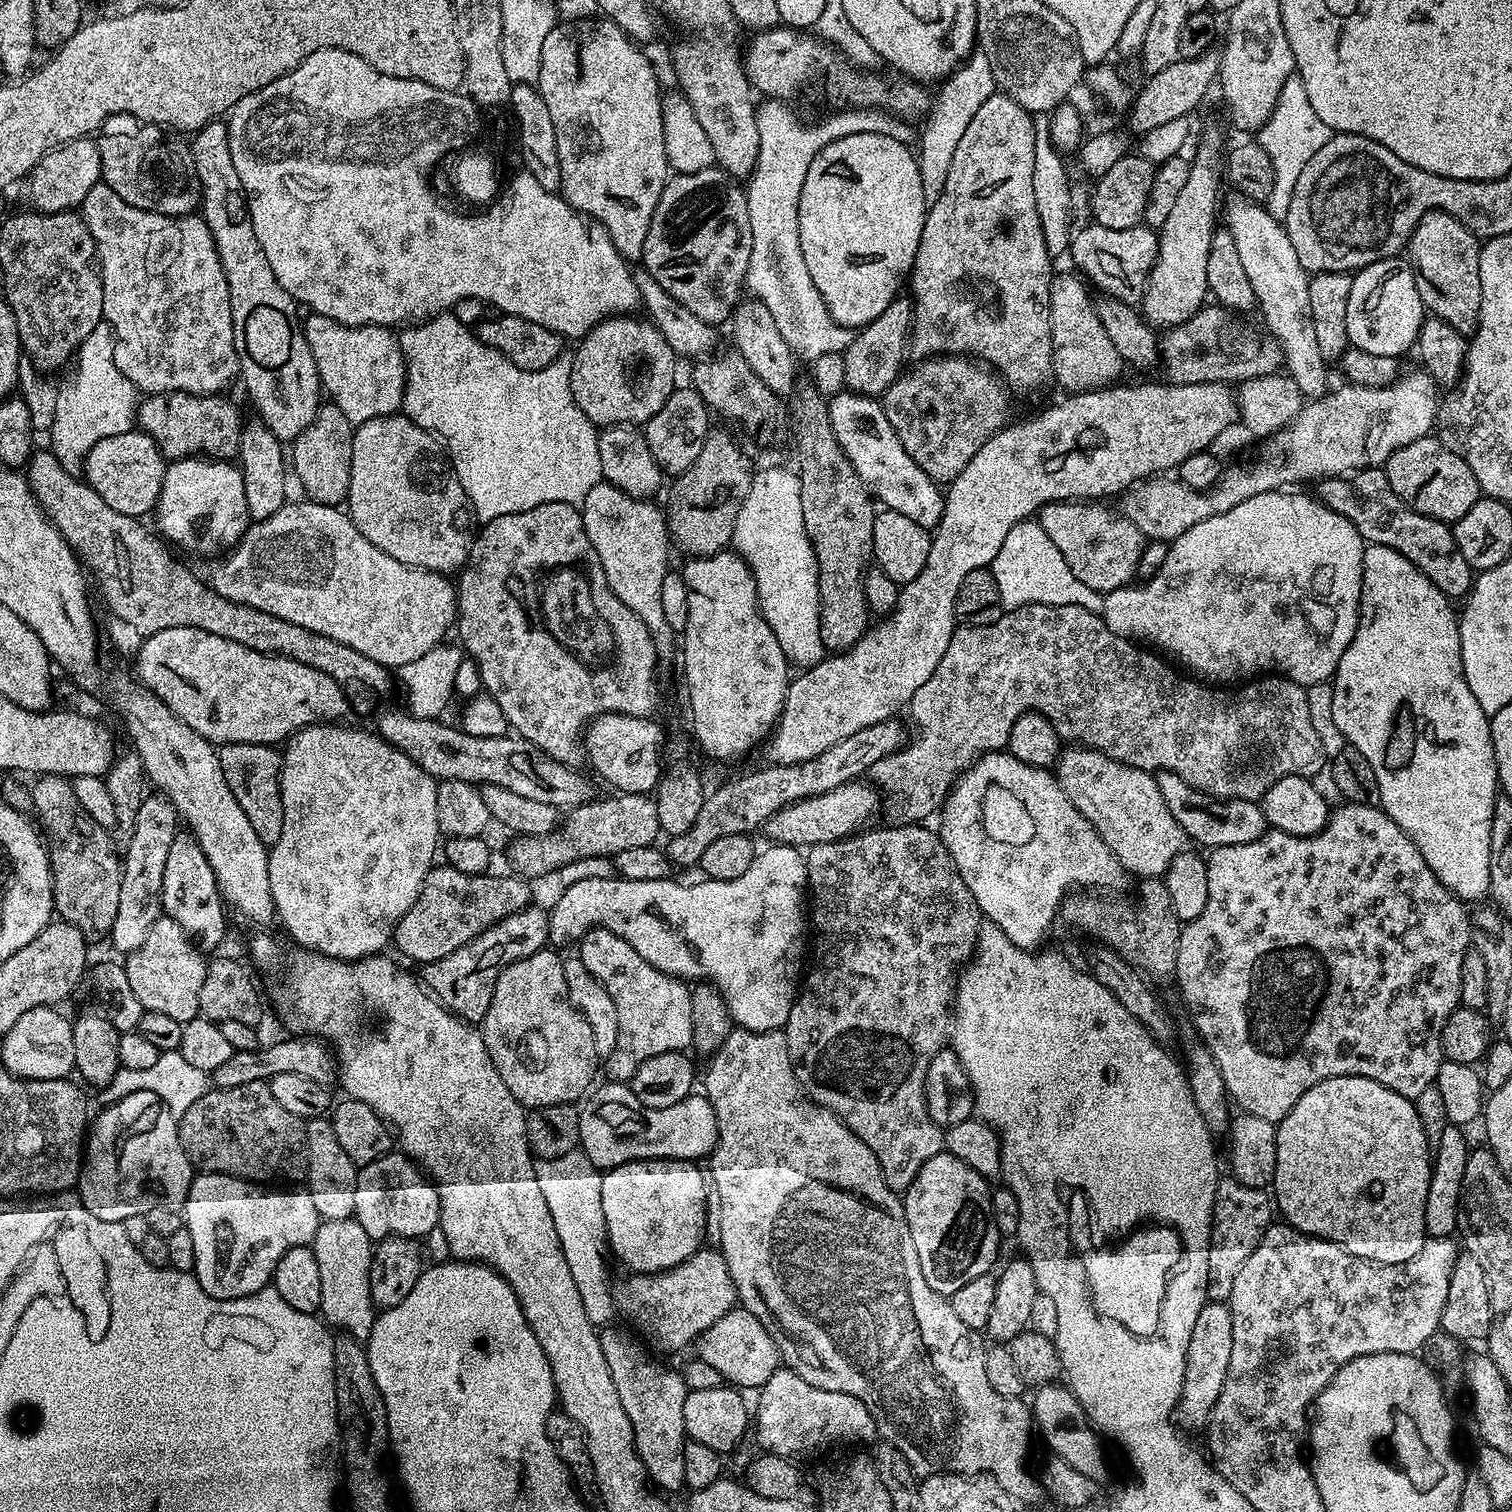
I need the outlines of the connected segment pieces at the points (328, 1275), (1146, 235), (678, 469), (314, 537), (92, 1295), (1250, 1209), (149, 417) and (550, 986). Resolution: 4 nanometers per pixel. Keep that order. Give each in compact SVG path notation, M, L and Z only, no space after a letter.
M354 1218L323 1221L315 1232L310 1245L318 1263L326 1294L330 1298L346 1298L350 1309L354 1311L355 1321L366 1322L366 1318L374 1316L374 1305L370 1298L370 1266L372 1265L373 1241Z
M1095 222L1089 225L1089 228L1084 228L1081 232L1079 229L1071 237L1070 253L1072 252L1073 262L1077 264L1075 267L1089 281L1092 279L1101 288L1099 290L1101 293L1133 306L1139 305L1143 301L1148 275L1152 273L1152 267L1158 254L1160 241L1157 233L1148 226L1110 230Z
M678 386L670 398L666 398L666 406L662 406L654 418L644 423L642 431L646 446L650 446L650 454L654 454L654 462L658 462L661 473L668 475L669 472L669 477L675 478L694 466L698 454L702 454L702 442L706 442L710 431L708 416L710 417L710 409L695 388Z
M286 502L278 510L278 514L270 514L270 518L253 523L245 532L244 536L235 548L227 553L228 556L212 572L210 587L219 596L225 596L227 600L232 600L235 604L245 604L251 608L262 610L266 614L272 614L274 618L280 618L294 626L300 626L314 634L320 634L326 638L332 638L334 642L340 642L342 646L350 646L358 654L370 658L374 662L384 664L389 670L399 670L407 663L414 662L416 658L422 657L427 651L434 650L438 644L445 639L448 627L455 625L458 620L458 588L452 584L447 575L438 572L427 572L425 568L411 568L409 564L398 562L390 558L370 538L366 538L354 526L354 522L348 517L347 511L330 504L318 504L315 502L303 502L304 504L292 504Z
M73 1224L64 1226L50 1243L62 1272L65 1297L80 1314L80 1323L89 1334L90 1342L98 1343L102 1336L106 1335L107 1324L110 1322L108 1279L104 1259L98 1250L93 1249L85 1230Z
M1224 1176L1217 1181L1212 1210L1210 1250L1207 1252L1207 1296L1211 1303L1227 1303L1242 1262L1254 1252L1265 1230L1272 1223L1272 1212L1274 1216L1272 1200L1265 1189L1247 1187L1232 1176Z
M158 392L155 394L148 394L139 401L138 404L138 428L139 431L145 432L150 438L154 438L154 442L160 448L160 452L169 461L184 460L187 456L203 456L214 460L231 461L233 458L239 457L240 454L240 439L242 438L242 430L246 423L245 417L240 417L240 412L227 400L227 395L217 394L215 396L195 396L189 392Z
M545 946L518 962L507 964L498 974L494 994L490 998L490 1010L486 1010L482 1021L490 1062L494 1062L498 1074L502 1074L506 1090L510 1090L510 1094L514 1094L514 1098L526 1110L576 1104L593 1087L592 1079L596 1072L598 1076L594 1033L590 1031L590 1022L586 1022L584 1015L570 1002L564 960L556 952L559 951Z

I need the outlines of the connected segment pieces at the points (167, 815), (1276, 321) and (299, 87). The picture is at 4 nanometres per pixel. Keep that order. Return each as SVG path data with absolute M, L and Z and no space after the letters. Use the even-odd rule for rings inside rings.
M163 794L145 795L138 806L134 826L127 837L128 849L122 852L120 889L118 890L118 916L110 933L110 941L121 954L138 950L150 934L150 926L162 914L160 895L162 894L162 873L166 858L170 855L170 842L174 842L178 831L176 807Z
M1237 201L1226 214L1226 230L1237 245L1242 266L1254 287L1257 309L1267 326L1265 329L1279 342L1284 356L1283 367L1287 375L1298 384L1305 399L1320 400L1328 394L1330 383L1324 366L1326 357L1319 349L1318 338L1315 337L1309 275L1298 261L1293 240L1289 238L1283 223L1259 203Z
M341 48L314 50L314 54L307 56L297 68L290 70L285 76L280 76L274 82L270 82L270 86L266 86L262 91L255 92L239 100L239 102L232 107L231 113L226 120L228 137L230 138L230 155L234 162L234 170L237 172L238 178L242 182L244 196L248 200L248 213L250 214L250 222L254 226L254 234L258 234L258 242L262 246L262 250L266 253L267 260L270 262L270 270L274 270L274 278L278 278L278 286L282 286L282 290L289 292L297 305L304 307L305 304L305 306L308 307L306 309L311 310L313 313L325 315L348 327L362 327L366 324L385 326L395 326L394 324L400 324L399 326L427 324L428 321L433 320L435 316L440 316L443 312L451 310L462 298L478 298L484 301L485 304L498 306L498 310L503 315L517 316L518 318L526 318L530 322L538 322L538 326L546 326L546 330L554 330L558 335L565 338L571 338L571 336L582 338L594 326L598 326L602 321L607 320L609 316L623 316L625 314L635 313L637 311L635 308L639 309L641 303L640 295L638 294L638 286L632 277L633 269L630 267L629 261L625 260L624 255L614 246L614 242L610 238L608 231L606 231L601 224L595 222L589 223L585 217L581 216L580 213L569 206L563 195L546 190L546 186L539 184L530 173L523 170L517 171L518 174L516 172L515 175L511 177L513 181L511 192L508 192L507 196L504 196L504 200L500 202L502 206L496 206L496 208L504 208L504 206L506 206L506 222L484 222L484 220L492 220L492 218L500 216L500 214L496 212L494 216L488 214L488 216L483 216L479 219L470 219L460 223L456 220L454 212L443 212L440 210L440 207L437 207L436 203L433 201L433 196L429 195L428 188L425 188L424 173L426 173L426 169L429 165L432 165L433 160L436 160L436 157L440 156L441 152L444 152L444 149L455 148L455 146L462 144L464 140L468 140L468 136L471 136L471 134L476 131L476 121L481 117L481 109L463 91L457 90L451 92L450 90L438 90L438 86L426 86L426 82L407 80L406 78L394 78L390 74L382 74L378 70L374 70L370 66L370 62L358 58L358 54L350 54L350 50L342 50ZM478 238L484 242L484 244L482 244L482 252L480 252L480 254L470 254L470 248L474 248L474 240L476 240L476 246L478 246Z

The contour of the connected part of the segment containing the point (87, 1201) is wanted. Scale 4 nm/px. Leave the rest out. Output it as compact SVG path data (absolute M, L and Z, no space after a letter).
M144 1089L128 1090L125 1093L121 1100L114 1101L97 1116L95 1113L82 1149L78 1200L95 1217L107 1222L144 1216L150 1210L159 1208L179 1209L188 1196L194 1175L192 1164L182 1150L177 1117L164 1105L162 1098Z

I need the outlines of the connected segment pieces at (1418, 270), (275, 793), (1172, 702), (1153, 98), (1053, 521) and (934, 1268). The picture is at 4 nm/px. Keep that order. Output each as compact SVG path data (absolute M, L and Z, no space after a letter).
M1430 211L1412 231L1406 249L1407 259L1416 276L1418 294L1431 315L1450 322L1466 338L1476 330L1480 317L1482 278L1478 278L1481 241L1458 218L1445 212Z
M225 744L219 754L226 786L230 786L234 798L238 798L238 806L242 806L246 818L250 818L254 834L262 838L265 846L276 844L278 838L282 838L281 753L271 744Z
M1028 604L1025 606L1025 608L1013 608L1011 610L1005 611L1004 615L998 618L998 622L994 622L993 624L987 624L986 626L957 627L956 633L950 638L950 646L946 646L946 654L942 654L942 662L938 662L938 666L934 670L934 674L930 674L929 680L927 680L926 683L924 683L924 685L918 689L918 694L914 694L914 698L912 699L910 713L912 712L912 724L914 727L916 727L916 737L914 737L913 740L911 737L911 739L909 739L907 743L900 747L898 751L890 753L888 756L873 764L870 771L871 783L875 785L875 787L879 789L879 791L883 793L887 799L888 796L890 799L892 799L889 804L888 801L886 804L886 812L888 808L888 816L890 819L892 819L889 821L895 822L900 826L908 826L913 822L923 821L920 819L922 819L923 816L930 815L932 811L933 815L933 813L937 811L938 806L943 805L948 793L952 791L952 785L960 779L960 774L965 772L965 770L968 769L968 767L972 765L975 760L979 760L980 757L986 755L987 752L999 752L1001 750L1007 749L1008 739L1010 738L1010 730L1014 726L1014 722L1018 722L1018 718L1022 715L1023 712L1037 712L1038 714L1045 716L1049 722L1052 723L1054 727L1056 727L1056 733L1058 733L1060 736L1061 741L1071 742L1073 745L1083 746L1085 748L1093 748L1102 754L1106 754L1110 758L1114 758L1118 762L1122 762L1126 766L1130 766L1131 768L1141 768L1143 772L1151 772L1153 774L1158 772L1173 772L1174 774L1178 774L1178 778L1182 778L1184 781L1186 781L1190 787L1196 788L1199 792L1205 792L1206 795L1215 796L1221 800L1255 800L1260 802L1263 801L1266 790L1270 790L1270 786L1274 786L1274 782L1278 782L1283 778L1283 776L1307 776L1311 778L1316 776L1319 772L1325 771L1326 757L1324 755L1324 751L1322 750L1322 742L1318 739L1318 733L1316 733L1314 730L1314 722L1310 722L1310 702L1308 701L1308 689L1305 687L1305 685L1296 684L1294 681L1288 680L1285 678L1285 676L1279 674L1268 674L1263 678L1253 679L1251 682L1237 687L1240 688L1237 690L1237 692L1228 692L1232 690L1221 690L1219 687L1209 686L1207 683L1201 682L1199 679L1189 678L1187 675L1184 675L1185 677L1179 676L1179 674L1175 672L1177 669L1173 667L1171 663L1168 663L1169 665L1163 664L1163 662L1159 660L1161 657L1157 655L1155 651L1152 651L1152 653L1147 652L1147 650L1152 651L1147 647L1141 646L1139 643L1122 638L1118 634L1114 634L1106 626L1106 622L1104 621L1103 616L1091 612L1090 610L1086 610L1080 604Z
M1216 50L1202 54L1198 58L1179 59L1175 64L1166 66L1166 70L1151 73L1147 77L1148 82L1144 89L1135 93L1130 111L1126 116L1129 126L1136 131L1136 134L1143 134L1174 118L1192 114L1192 111L1203 102L1204 95L1214 88L1219 74L1220 52Z
M1053 501L1051 504L1045 504L1038 513L1039 524L1046 531L1047 537L1054 543L1054 546L1058 546L1071 573L1083 585L1101 594L1127 587L1135 579L1142 550L1145 549L1148 541L1147 537L1134 526L1132 520L1113 512L1096 502Z
M948 1151L939 1152L914 1178L914 1182L903 1193L904 1213L910 1226L910 1238L914 1238L914 1250L918 1250L918 1263L922 1266L922 1278L930 1282L930 1290L952 1297L954 1290L966 1286L973 1278L992 1272L992 1263L1000 1252L1002 1237L994 1226L992 1217L992 1193L989 1181L978 1175L966 1162L958 1162Z

